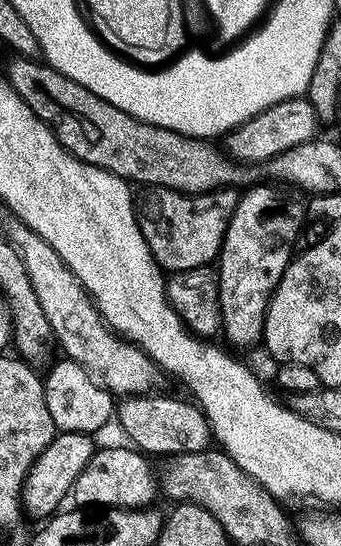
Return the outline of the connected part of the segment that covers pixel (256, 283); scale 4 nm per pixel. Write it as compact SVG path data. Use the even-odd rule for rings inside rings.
M266 182L260 187L248 186L239 195L239 204L231 215L219 250L217 274L222 334L227 335L226 342L232 348L258 348L262 344L271 294L277 289L285 269L296 254L295 242L303 231L303 219L308 218L304 192L290 185Z

